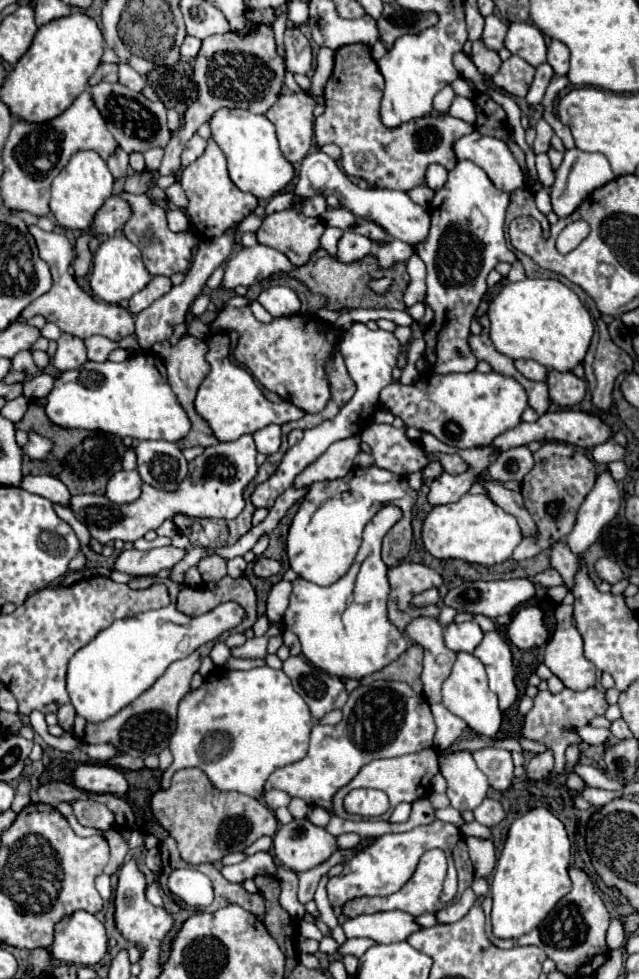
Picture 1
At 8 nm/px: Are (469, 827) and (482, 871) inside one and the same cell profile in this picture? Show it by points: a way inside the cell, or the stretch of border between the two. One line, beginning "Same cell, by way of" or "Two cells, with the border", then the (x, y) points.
Two cells, with the border (463, 837), (468, 837), (472, 835), (476, 836), (477, 838), (486, 838), (487, 840), (493, 840)

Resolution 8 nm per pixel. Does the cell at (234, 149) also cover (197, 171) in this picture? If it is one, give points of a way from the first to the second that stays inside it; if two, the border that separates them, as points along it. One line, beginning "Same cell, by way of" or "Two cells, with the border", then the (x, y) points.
Two cells, with the border (211, 139), (216, 142), (220, 150), (225, 154), (230, 180), (242, 192), (253, 194), (261, 201)

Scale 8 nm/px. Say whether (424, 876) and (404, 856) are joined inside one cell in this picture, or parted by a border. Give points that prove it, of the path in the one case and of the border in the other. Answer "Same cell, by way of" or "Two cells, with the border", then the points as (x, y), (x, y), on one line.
Two cells, with the border (342, 906), (348, 900), (353, 900), (354, 898), (384, 897), (398, 892), (416, 871), (418, 862), (424, 852), (433, 849), (440, 849), (444, 852)

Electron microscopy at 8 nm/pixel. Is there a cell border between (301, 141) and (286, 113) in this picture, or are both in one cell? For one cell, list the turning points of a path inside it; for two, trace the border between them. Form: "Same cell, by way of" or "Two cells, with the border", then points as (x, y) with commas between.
Same cell, by way of (288, 131)

